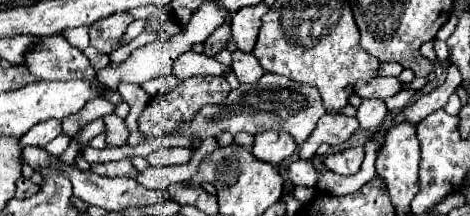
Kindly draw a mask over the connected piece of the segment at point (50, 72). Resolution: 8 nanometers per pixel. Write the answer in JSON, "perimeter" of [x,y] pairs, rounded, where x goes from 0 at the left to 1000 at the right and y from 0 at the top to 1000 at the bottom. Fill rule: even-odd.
{"perimeter":[[[126,157],[79,176],[53,259],[53,306],[79,370],[202,370],[185,259]]]}

